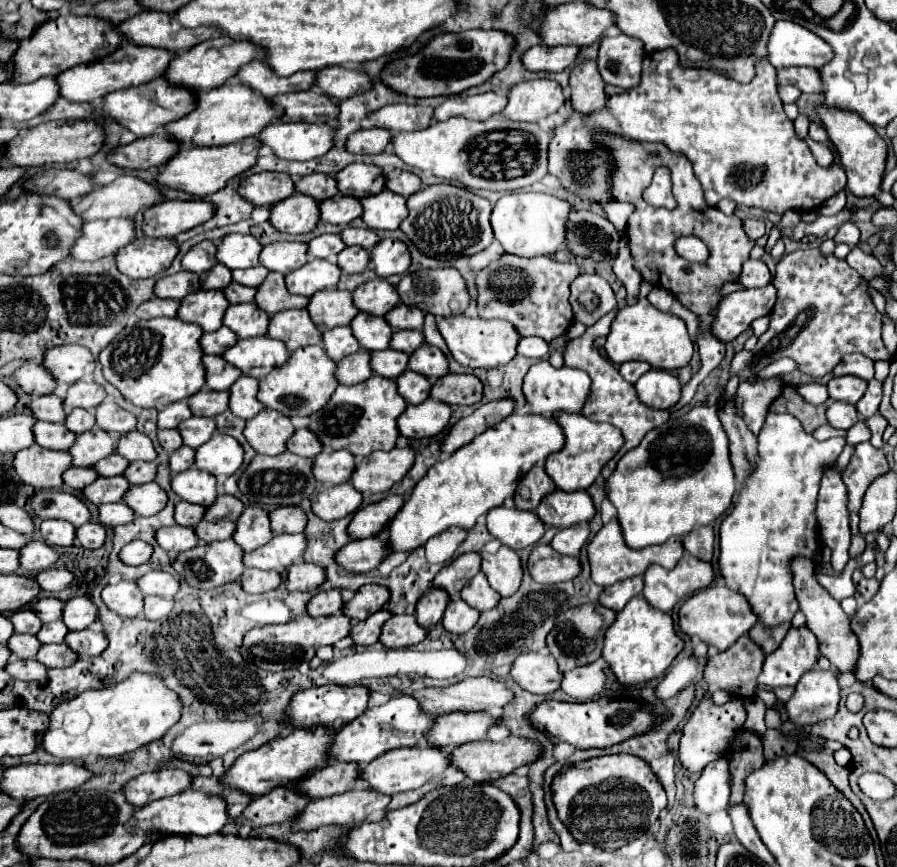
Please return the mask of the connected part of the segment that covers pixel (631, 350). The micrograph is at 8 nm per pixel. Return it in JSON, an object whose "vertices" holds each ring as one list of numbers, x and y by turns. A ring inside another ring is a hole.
{"vertices":[[642,281,638,303,618,311,610,335,606,337,606,355,616,365,624,361,646,361,654,369,664,369,664,371,682,369,692,359,692,351,694,351,692,339,680,317,670,313,660,313,656,307,648,305,646,297,652,288,652,285]]}

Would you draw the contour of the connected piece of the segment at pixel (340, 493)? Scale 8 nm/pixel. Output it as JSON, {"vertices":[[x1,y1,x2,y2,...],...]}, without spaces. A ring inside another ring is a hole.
{"vertices":[[340,483,328,489,320,487,312,495,312,511,324,521,342,519,358,511,360,505,362,505,362,495,350,483]]}

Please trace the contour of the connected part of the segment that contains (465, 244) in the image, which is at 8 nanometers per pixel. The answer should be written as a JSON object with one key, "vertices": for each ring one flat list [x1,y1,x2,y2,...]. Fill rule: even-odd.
{"vertices":[[446,183,424,187,420,193,408,197,408,211,410,213,406,221,402,221,400,229,420,251,440,261,476,255,494,241,490,227,492,205,488,199,478,197,468,189,460,189,456,185]]}

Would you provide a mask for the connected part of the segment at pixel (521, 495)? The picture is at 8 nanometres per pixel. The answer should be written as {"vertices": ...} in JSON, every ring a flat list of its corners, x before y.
{"vertices":[[534,465,524,475,524,481,520,481,520,485,516,489,516,495,514,495,516,509,534,511,538,507,538,503,542,501,542,497,546,497,552,491,556,491,556,485,548,477,544,465]]}

